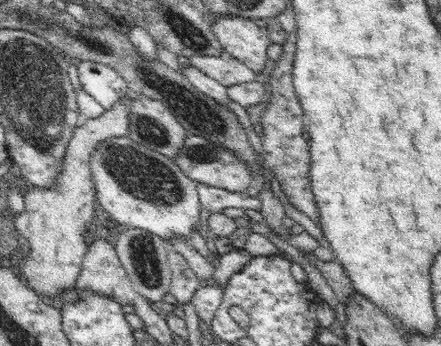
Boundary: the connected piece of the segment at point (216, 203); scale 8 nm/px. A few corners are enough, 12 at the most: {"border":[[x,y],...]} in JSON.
{"border":[[197,183],[202,208],[259,211],[259,196]]}

